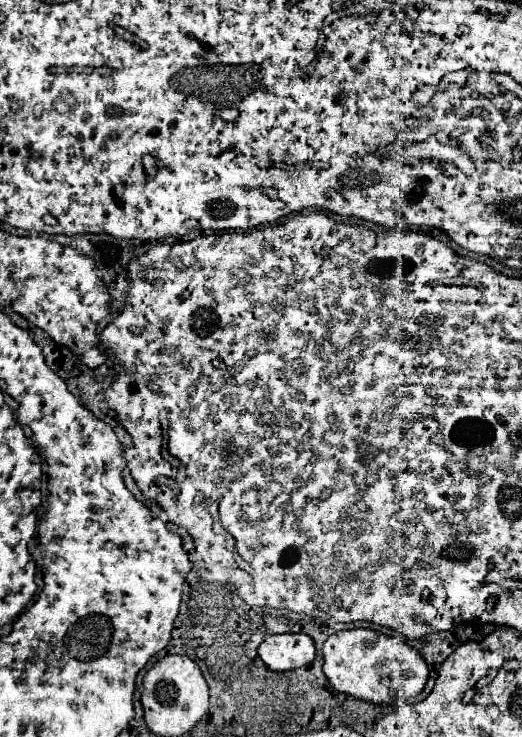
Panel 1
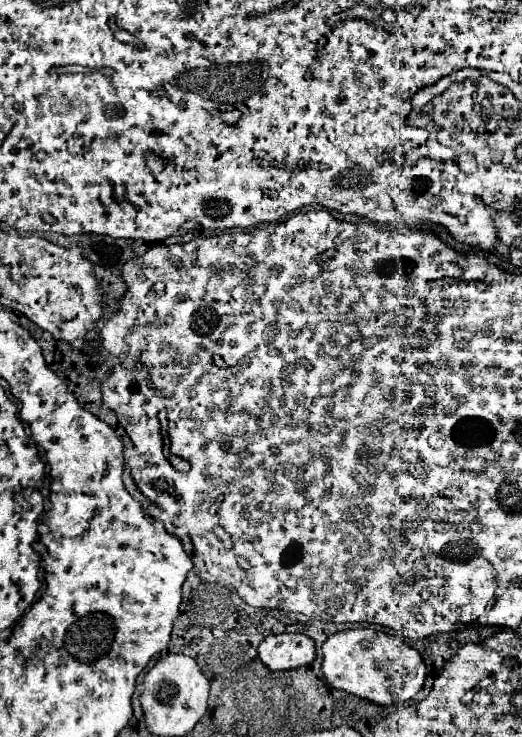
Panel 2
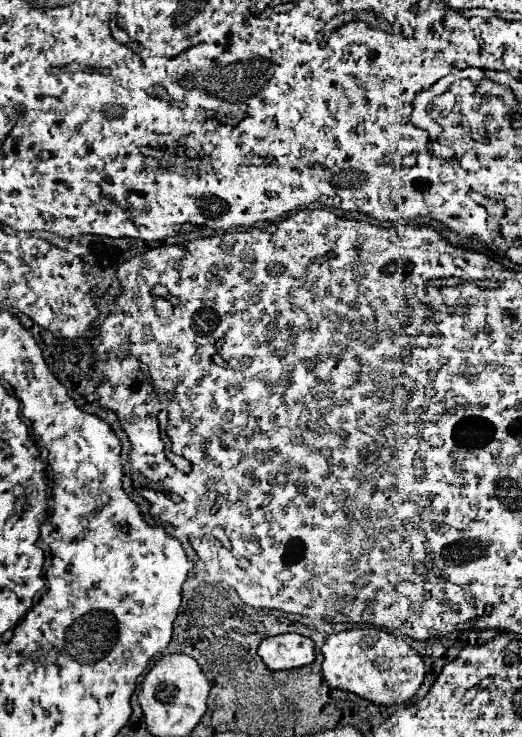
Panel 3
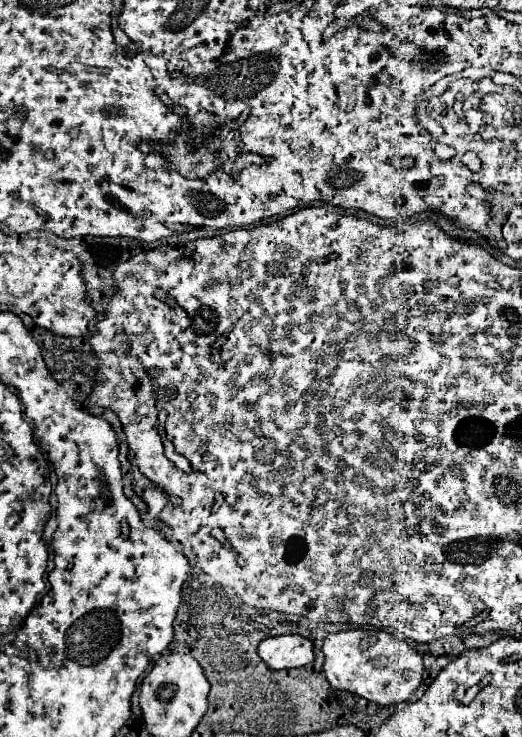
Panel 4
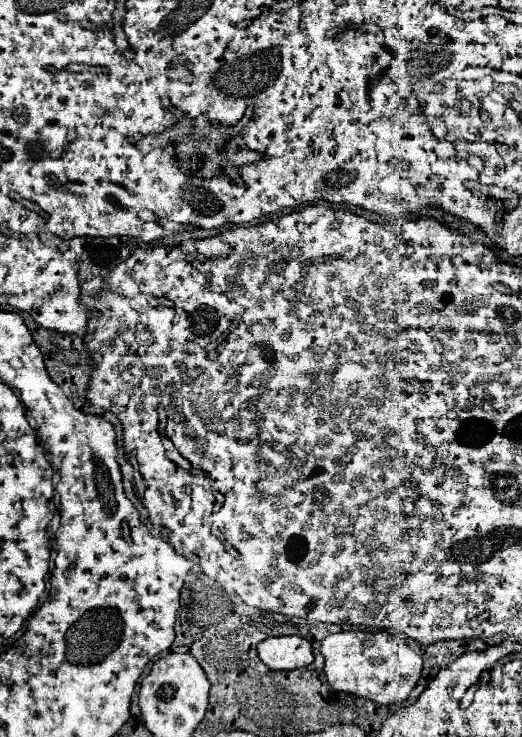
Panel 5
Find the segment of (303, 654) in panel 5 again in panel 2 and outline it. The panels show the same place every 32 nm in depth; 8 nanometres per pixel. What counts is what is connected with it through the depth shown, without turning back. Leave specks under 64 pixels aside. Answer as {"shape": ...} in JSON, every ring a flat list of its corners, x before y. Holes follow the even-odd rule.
{"shape":[[304,634,266,636,258,646,258,656,270,670,292,670,314,660,314,640]]}

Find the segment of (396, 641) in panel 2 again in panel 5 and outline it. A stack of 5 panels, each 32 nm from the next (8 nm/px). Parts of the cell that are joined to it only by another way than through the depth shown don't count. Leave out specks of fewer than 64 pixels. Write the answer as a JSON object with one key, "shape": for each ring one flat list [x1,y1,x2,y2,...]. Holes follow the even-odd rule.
{"shape":[[348,630,322,640,324,674,332,690,350,692,376,704,402,702,416,688,422,674,422,656,402,638,384,630]]}

